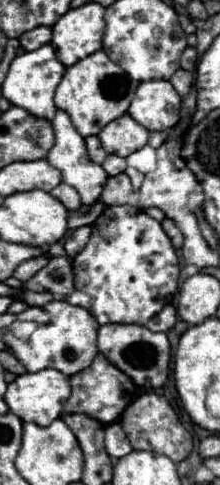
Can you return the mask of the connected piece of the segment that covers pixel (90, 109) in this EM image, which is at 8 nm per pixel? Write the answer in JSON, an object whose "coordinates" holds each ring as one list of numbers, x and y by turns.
{"coordinates":[[96,51,66,69,66,73,56,89,54,101,56,101,58,109,62,109,70,115,78,133,82,137,90,137,90,135,98,135,110,121,118,119,120,115,124,115,128,111,128,107,134,99,136,87,138,87,138,83,134,79,130,79,130,75,126,75,126,71,122,67,118,67,106,55,106,51]]}

